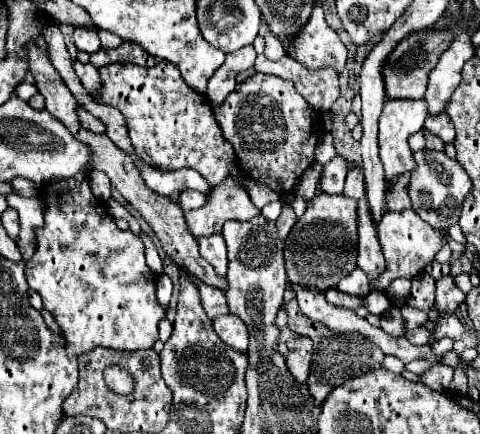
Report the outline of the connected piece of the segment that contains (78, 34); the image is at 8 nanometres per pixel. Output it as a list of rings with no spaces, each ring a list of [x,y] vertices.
[[[77,27],[77,29],[75,29],[75,33],[73,33],[73,41],[75,41],[77,49],[87,51],[87,53],[95,53],[95,51],[101,47],[99,37],[97,37],[97,31],[83,29],[83,27]]]

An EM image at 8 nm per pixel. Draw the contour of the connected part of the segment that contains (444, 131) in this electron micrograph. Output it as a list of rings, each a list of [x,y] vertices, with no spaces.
[[[441,113],[441,115],[435,115],[435,117],[427,117],[425,127],[433,135],[437,135],[445,145],[449,145],[449,143],[455,141],[455,129],[453,129],[453,123],[447,117],[447,113]]]

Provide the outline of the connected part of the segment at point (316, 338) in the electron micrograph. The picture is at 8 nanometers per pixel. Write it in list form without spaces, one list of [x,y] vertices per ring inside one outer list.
[[[291,289],[285,291],[285,301],[283,307],[289,315],[289,329],[297,335],[309,337],[313,341],[313,361],[311,361],[311,369],[309,369],[309,379],[307,379],[307,387],[311,391],[311,395],[317,401],[325,401],[325,397],[339,385],[343,385],[347,379],[355,379],[359,375],[365,375],[367,371],[375,371],[381,367],[385,353],[379,351],[379,347],[375,347],[375,343],[371,343],[365,335],[359,333],[333,333],[327,331],[323,327],[323,323],[311,323],[311,319],[307,319],[301,311],[299,305],[295,303],[295,295]]]

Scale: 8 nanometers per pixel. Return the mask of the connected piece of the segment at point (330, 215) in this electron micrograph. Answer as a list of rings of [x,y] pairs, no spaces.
[[[319,193],[313,197],[307,205],[307,211],[303,217],[295,223],[291,233],[285,239],[285,269],[287,269],[287,281],[289,285],[299,283],[301,287],[315,287],[317,291],[327,291],[337,287],[337,283],[347,277],[355,269],[357,261],[357,213],[355,213],[357,201],[347,199],[345,195],[325,195]]]

